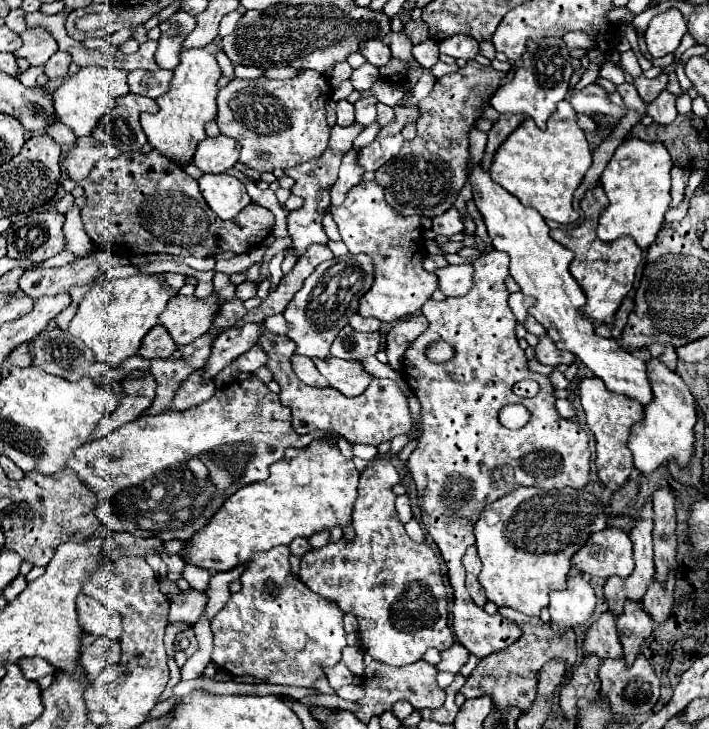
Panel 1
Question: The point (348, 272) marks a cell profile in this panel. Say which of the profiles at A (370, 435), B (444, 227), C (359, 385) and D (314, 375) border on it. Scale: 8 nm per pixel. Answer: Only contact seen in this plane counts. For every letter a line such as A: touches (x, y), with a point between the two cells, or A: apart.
A: touches (293, 342)
B: apart
C: touches (322, 359)
D: touches (304, 355)

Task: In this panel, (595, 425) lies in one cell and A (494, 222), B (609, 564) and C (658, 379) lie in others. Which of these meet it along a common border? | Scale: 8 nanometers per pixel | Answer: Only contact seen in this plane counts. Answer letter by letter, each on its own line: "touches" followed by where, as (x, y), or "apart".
A: touches (618, 392)
B: apart
C: touches (629, 436)

